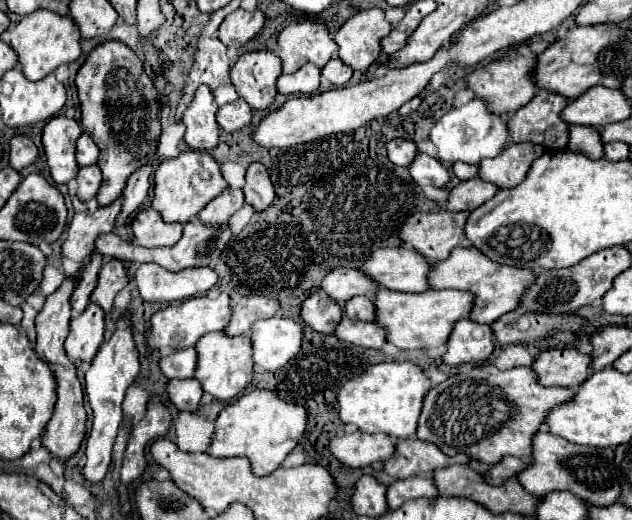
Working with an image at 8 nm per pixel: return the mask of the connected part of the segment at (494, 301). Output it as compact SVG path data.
M456 247L452 255L432 267L430 285L434 289L466 289L474 293L474 309L470 313L470 319L476 319L478 323L494 323L504 313L510 313L518 309L522 295L528 287L536 281L536 273L528 269L516 269L508 265L494 263L484 253L480 253L476 247Z

